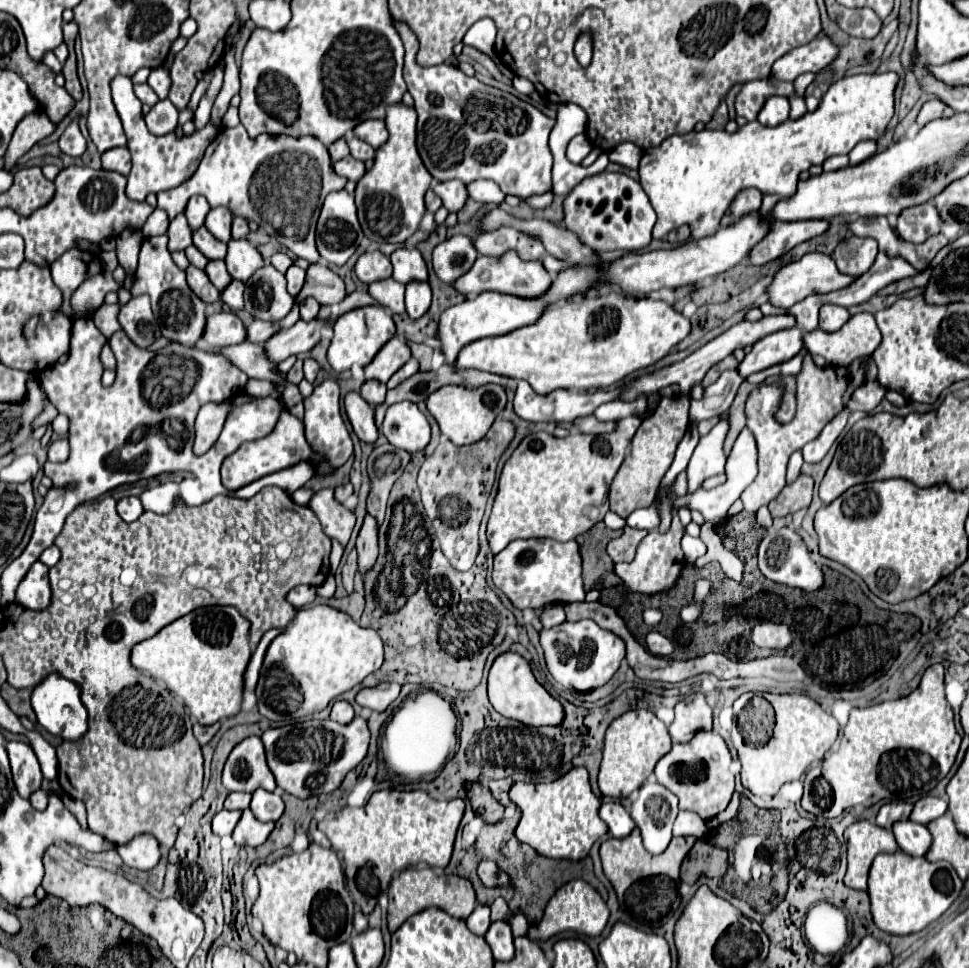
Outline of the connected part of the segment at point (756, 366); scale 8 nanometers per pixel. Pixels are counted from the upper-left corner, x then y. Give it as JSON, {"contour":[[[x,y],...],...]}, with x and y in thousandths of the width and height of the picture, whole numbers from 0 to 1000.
{"contour":[[[819,337],[815,341],[803,341],[799,345],[793,345],[786,351],[782,351],[776,357],[776,362],[762,376],[762,384],[766,390],[772,390],[776,384],[782,384],[793,378],[819,370],[821,366],[828,364],[828,360],[830,360],[828,341],[824,337]]]}

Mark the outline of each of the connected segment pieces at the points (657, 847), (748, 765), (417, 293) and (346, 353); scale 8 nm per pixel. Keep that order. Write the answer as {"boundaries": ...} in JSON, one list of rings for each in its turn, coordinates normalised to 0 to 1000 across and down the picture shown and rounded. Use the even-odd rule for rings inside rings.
{"boundaries":[[[[667,808],[652,829],[650,843],[663,860],[665,876],[683,882],[693,868],[693,851],[700,841],[700,824],[679,808]]],[[[788,717],[788,721],[797,727],[797,731],[801,736],[801,750],[799,750],[797,762],[788,771],[778,771],[778,769],[770,769],[766,758],[755,758],[755,769],[762,775],[762,783],[766,787],[766,798],[764,798],[766,812],[772,814],[778,822],[799,822],[807,810],[824,806],[832,798],[832,793],[840,785],[846,785],[857,775],[861,764],[865,762],[863,742],[852,738],[846,731],[846,727],[842,723],[838,723],[836,719],[832,719],[832,717]]],[[[421,291],[419,293],[419,322],[423,329],[433,329],[446,312],[446,302],[442,291]]],[[[374,316],[367,320],[361,320],[353,324],[345,333],[345,349],[338,357],[338,376],[347,384],[361,382],[363,376],[378,378],[384,374],[384,370],[390,366],[390,362],[409,345],[409,337],[405,326],[396,322],[394,316]]]]}

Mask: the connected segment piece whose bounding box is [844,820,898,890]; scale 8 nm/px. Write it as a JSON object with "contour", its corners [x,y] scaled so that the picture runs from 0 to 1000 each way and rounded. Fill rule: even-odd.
{"contour":[[[885,847],[873,855],[871,866],[875,874],[875,901],[871,913],[881,919],[894,919],[896,899],[904,882],[927,878],[923,862],[896,847]]]}

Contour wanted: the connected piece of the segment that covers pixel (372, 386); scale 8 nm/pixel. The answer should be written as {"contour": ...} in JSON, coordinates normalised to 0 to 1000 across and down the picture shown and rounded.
{"contour":[[[382,393],[382,395],[376,395],[374,401],[372,401],[372,407],[374,411],[382,417],[382,419],[390,419],[396,415],[398,411],[398,397],[392,397],[388,393]]]}

